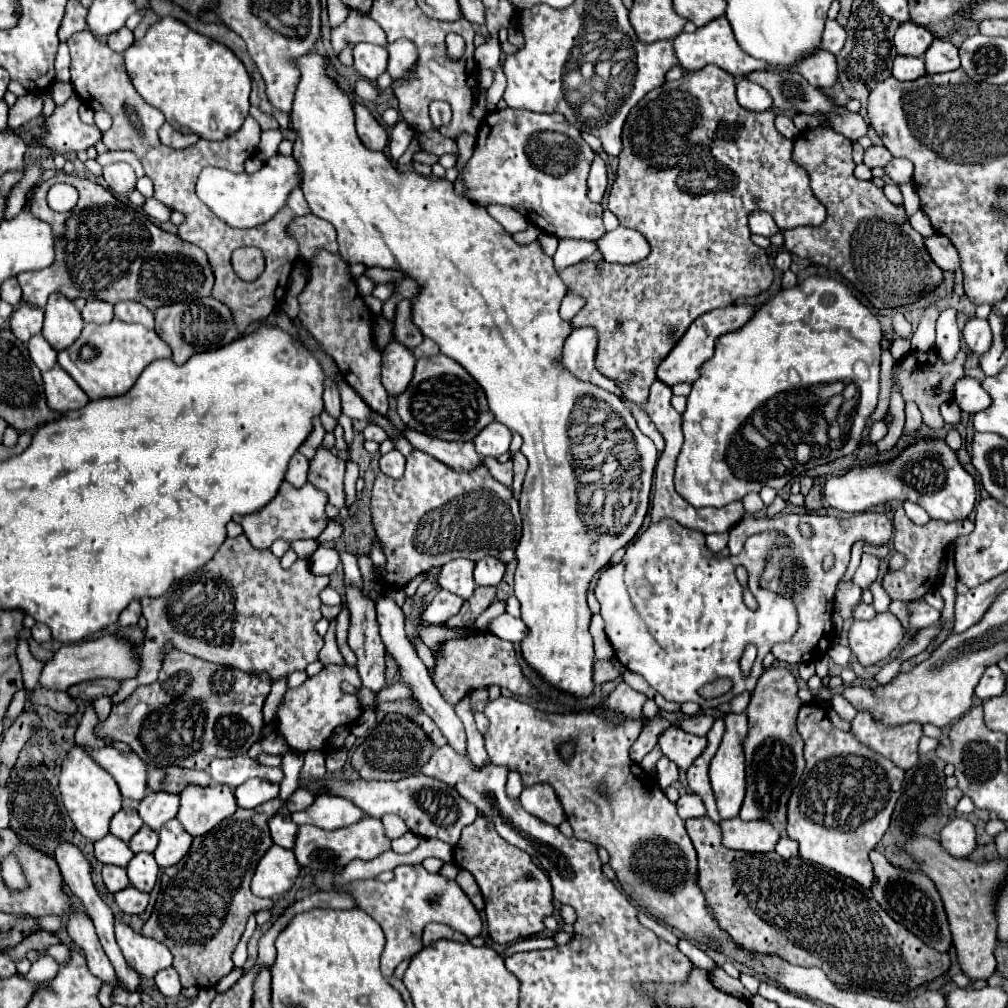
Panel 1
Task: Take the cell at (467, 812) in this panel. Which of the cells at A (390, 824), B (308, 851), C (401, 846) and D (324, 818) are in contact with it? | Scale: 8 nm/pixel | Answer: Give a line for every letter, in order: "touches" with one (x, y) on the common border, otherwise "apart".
A: touches (399, 817)
B: touches (372, 817)
C: touches (416, 833)
D: touches (347, 799)

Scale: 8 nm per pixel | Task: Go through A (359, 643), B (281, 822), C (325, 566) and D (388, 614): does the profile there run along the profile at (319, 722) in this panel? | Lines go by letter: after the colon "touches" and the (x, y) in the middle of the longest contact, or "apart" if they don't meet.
A: touches (358, 674)
B: apart
C: apart
D: apart

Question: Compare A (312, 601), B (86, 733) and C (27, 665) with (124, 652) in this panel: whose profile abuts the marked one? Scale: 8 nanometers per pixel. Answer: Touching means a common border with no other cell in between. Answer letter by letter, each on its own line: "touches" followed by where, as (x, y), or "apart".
A: touches (138, 669)
B: apart
C: touches (40, 673)

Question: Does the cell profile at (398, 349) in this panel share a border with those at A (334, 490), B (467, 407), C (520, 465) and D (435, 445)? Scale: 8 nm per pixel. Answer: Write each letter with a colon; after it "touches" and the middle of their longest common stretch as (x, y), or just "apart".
A: apart
B: touches (409, 382)
C: apart
D: apart

